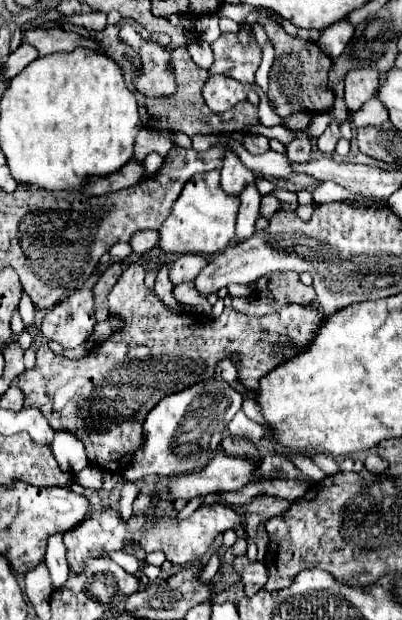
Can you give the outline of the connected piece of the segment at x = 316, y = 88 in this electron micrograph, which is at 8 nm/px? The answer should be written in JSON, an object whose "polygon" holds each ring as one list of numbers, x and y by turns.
{"polygon":[[265,20,263,28,275,46,275,62,269,72,269,92,267,92,269,100,275,106,275,112,283,118,301,110,329,112,335,102,333,92,327,90,327,74,331,68,331,60,319,50,315,42,307,42,285,34,283,28,273,20]]}

